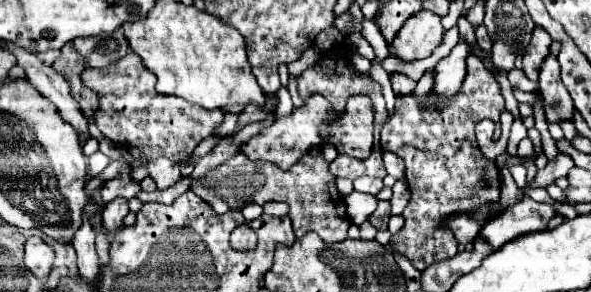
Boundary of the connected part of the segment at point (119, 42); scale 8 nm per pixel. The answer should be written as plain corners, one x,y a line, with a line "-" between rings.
116,28
112,34
98,34
98,36
88,36
88,38
76,38
72,40
74,50
84,56
88,66
108,66
116,64
120,56
128,54
128,42
124,38
122,28

